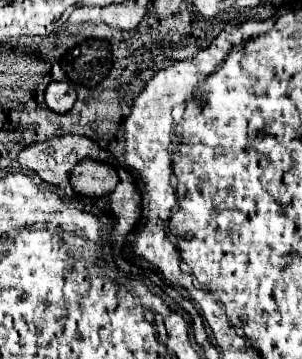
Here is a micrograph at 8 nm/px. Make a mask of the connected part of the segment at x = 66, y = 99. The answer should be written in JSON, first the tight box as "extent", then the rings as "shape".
{"extent":[45,82,77,114],"shape":[[[51,82],[47,86],[45,102],[53,112],[59,112],[59,114],[69,112],[73,108],[75,100],[77,100],[75,88],[69,82]]]}

